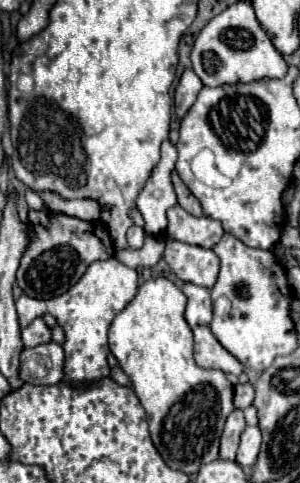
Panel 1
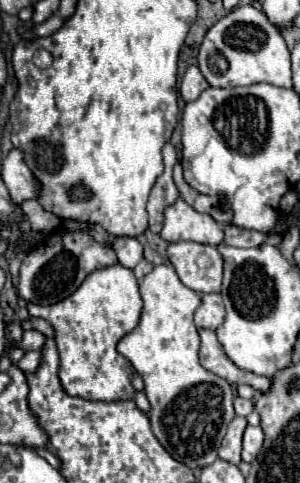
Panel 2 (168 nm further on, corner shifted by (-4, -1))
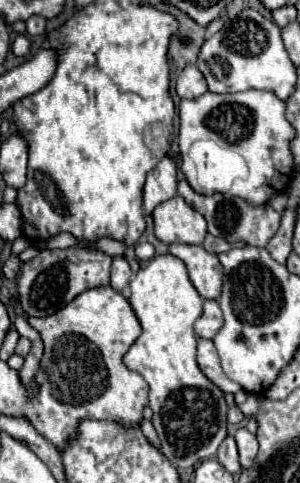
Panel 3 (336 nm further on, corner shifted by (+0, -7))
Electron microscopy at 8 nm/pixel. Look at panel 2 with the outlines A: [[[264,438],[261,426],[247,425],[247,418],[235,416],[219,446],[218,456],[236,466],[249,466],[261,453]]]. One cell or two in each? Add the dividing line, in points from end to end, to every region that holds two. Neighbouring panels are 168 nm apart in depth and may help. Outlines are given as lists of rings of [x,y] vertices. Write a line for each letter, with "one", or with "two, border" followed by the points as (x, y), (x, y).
A: two, border (247, 425), (242, 434), (240, 451), (242, 463)

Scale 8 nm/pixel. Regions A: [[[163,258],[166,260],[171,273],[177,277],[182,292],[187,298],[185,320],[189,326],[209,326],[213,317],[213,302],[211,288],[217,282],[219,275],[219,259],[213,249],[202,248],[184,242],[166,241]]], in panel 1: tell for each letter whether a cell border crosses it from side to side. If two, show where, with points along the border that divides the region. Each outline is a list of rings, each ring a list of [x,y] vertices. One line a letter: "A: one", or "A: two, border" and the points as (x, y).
A: two, border (180, 284), (183, 282), (194, 283), (210, 289)

